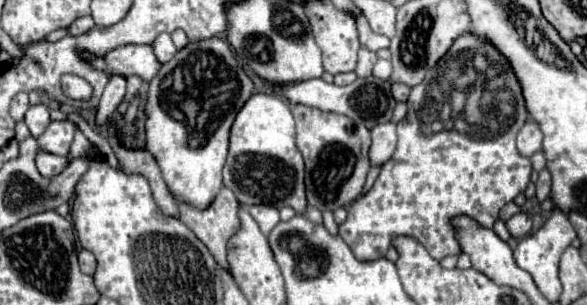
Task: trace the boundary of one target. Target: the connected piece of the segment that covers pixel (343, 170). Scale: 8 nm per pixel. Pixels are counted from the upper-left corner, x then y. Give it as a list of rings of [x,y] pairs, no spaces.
[[[295,105],[293,117],[297,121],[297,147],[305,159],[309,205],[317,207],[319,211],[335,211],[337,207],[351,205],[361,197],[361,189],[369,173],[369,129],[345,115],[327,113],[307,105]]]

